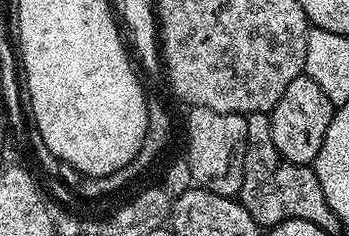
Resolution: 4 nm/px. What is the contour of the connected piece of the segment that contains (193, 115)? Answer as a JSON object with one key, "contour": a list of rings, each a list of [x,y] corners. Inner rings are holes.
{"contour":[[[207,108],[189,109],[186,116],[186,156],[184,163],[190,167],[190,179],[199,188],[207,188],[212,194],[231,198],[242,190],[244,178],[244,154],[248,126],[246,117],[239,112],[221,112]]]}

